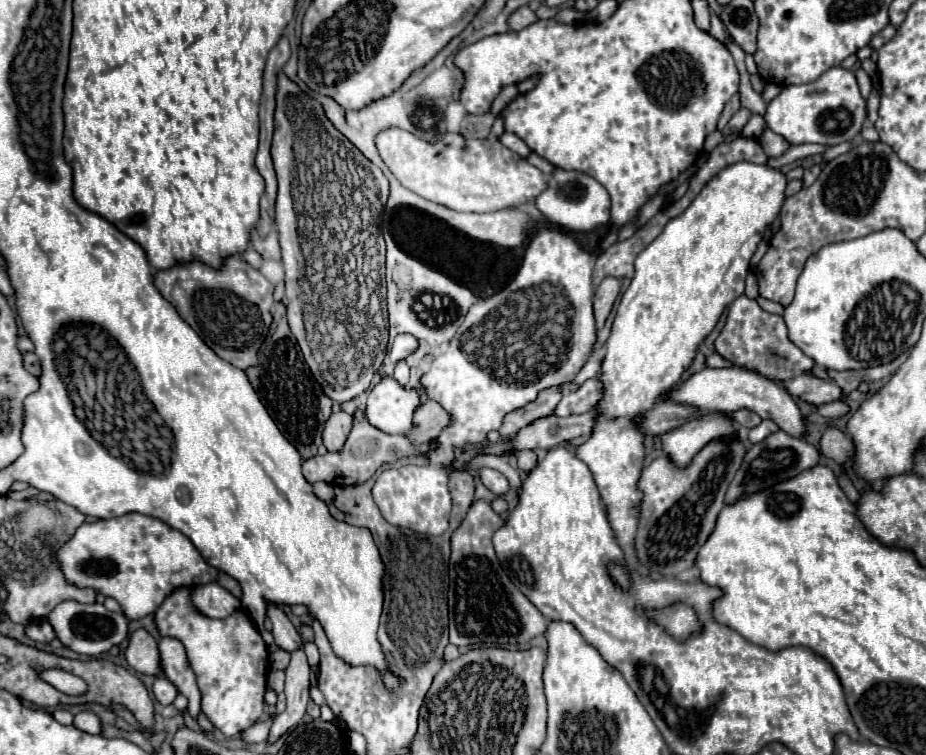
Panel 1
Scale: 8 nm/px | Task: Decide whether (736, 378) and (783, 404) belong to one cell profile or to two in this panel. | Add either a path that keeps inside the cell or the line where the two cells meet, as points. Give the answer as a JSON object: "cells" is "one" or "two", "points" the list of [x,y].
{"cells":"one","points":[[770,387]]}

